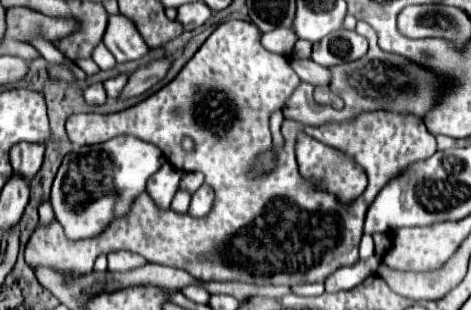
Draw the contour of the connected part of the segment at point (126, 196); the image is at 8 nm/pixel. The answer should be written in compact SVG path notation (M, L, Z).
M119 135L105 143L87 145L63 157L51 189L55 219L61 221L69 239L87 239L105 229L113 217L129 213L133 199L145 191L147 179L159 171L161 149L131 135Z

